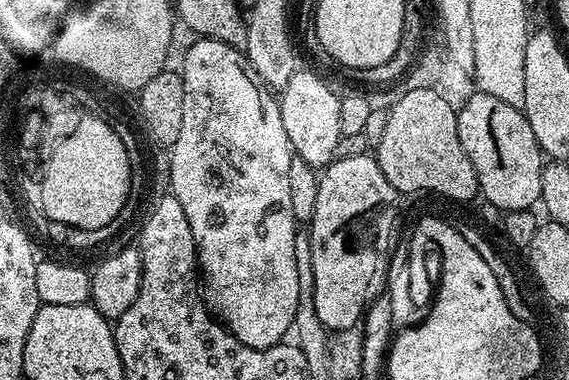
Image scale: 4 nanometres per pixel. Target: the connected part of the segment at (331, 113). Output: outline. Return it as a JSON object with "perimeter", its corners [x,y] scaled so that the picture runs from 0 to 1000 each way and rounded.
{"perimeter":[[[527,182],[504,224],[504,234],[496,239],[490,292],[517,413],[547,437],[555,453],[566,450],[589,424],[598,403],[596,374],[605,371],[599,347],[598,250],[589,250],[550,187]]]}

